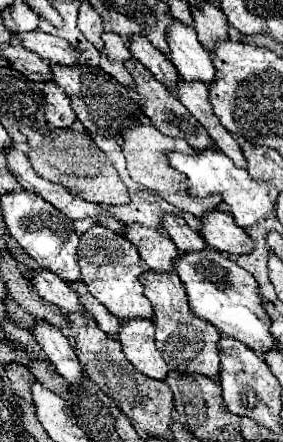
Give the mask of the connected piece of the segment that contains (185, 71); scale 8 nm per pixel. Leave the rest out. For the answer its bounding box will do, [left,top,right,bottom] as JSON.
[168,20,216,86]

